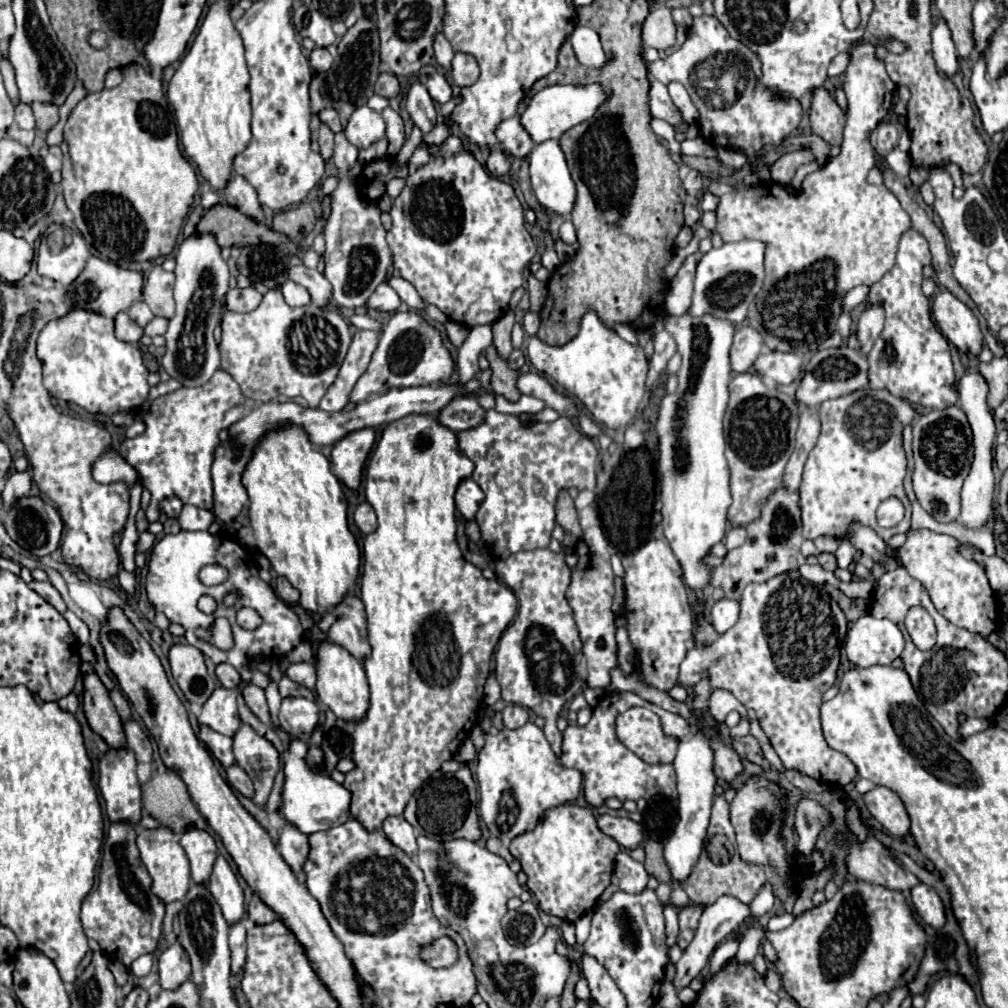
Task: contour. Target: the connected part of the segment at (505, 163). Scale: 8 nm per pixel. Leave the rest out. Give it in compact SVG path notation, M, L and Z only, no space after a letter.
M490 151L490 157L486 159L486 169L494 175L494 177L502 177L510 171L510 161L502 151Z

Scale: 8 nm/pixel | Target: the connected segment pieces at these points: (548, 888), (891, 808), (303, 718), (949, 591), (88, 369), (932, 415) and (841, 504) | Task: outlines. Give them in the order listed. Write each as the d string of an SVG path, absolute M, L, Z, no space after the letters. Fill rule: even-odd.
M580 805L548 809L536 829L526 831L510 843L510 853L528 875L526 885L536 895L540 909L570 923L598 903L598 897L610 885L618 851L620 845L596 827L594 813Z
M874 787L862 795L872 817L894 837L904 837L910 829L910 817L900 797L888 787Z
M284 697L279 711L282 729L292 737L308 737L318 725L318 705L316 701L304 697Z
M910 529L906 543L900 547L900 561L906 571L916 577L932 595L932 603L956 627L988 637L996 629L996 599L988 585L984 569L956 551L958 541L950 535L934 533L930 529Z
M72 309L64 317L50 321L38 335L36 355L42 361L44 369L44 387L48 393L62 401L72 401L84 407L90 413L112 415L116 411L132 411L138 409L148 395L148 369L142 363L142 353L138 345L118 341L114 337L114 321L102 317L100 313L92 313L86 309Z
M948 407L944 411L930 411L920 415L912 425L914 431L914 493L918 503L940 523L956 521L960 515L960 489L968 477L972 463L972 431L966 415L960 407Z
M858 389L820 405L822 431L802 473L804 487L800 483L804 539L816 539L820 535L842 539L842 527L846 529L852 523L874 529L884 541L910 529L910 501L902 487L906 475L902 429L912 419L912 405L884 389ZM888 497L898 497L906 507L906 517L894 529L882 529L876 523L876 509Z

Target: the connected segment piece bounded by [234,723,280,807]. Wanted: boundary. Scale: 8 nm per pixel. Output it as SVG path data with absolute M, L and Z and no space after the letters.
M242 723L234 735L234 757L254 781L254 801L264 807L272 791L274 777L280 769L280 755L276 747L258 735L250 725Z

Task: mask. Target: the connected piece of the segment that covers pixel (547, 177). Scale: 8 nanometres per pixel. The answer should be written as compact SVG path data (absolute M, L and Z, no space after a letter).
M558 139L538 143L528 161L532 189L538 201L552 213L568 215L576 199L576 189Z

